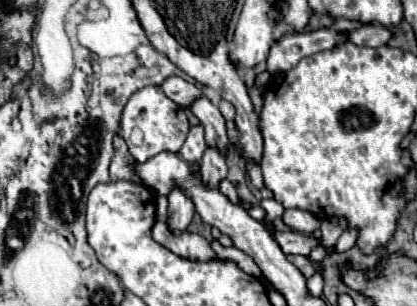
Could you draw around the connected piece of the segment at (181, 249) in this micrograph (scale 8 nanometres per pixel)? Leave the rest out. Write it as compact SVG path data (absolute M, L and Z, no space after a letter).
M156 221L154 229L152 229L152 237L160 245L170 249L172 253L186 257L186 259L212 261L216 257L210 241L206 241L202 235L188 233L188 231L184 231L182 235L174 235L174 231L170 231L170 227L164 221Z

